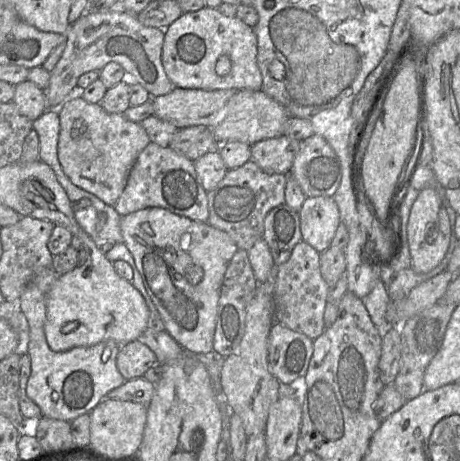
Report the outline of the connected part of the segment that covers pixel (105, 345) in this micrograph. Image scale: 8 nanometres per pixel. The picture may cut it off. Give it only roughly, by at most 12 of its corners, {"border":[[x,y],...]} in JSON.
{"border":[[42,270],[19,306],[29,325],[26,393],[43,416],[71,422],[126,380],[113,340],[62,352],[44,332]]}

